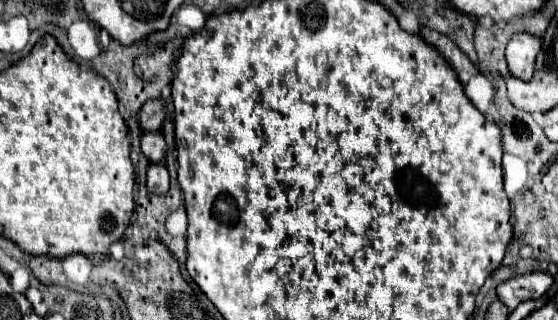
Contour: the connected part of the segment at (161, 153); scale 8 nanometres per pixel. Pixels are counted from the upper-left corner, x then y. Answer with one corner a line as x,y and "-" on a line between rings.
145,132
141,138
141,150
151,162
161,162
165,158
165,140
161,132

